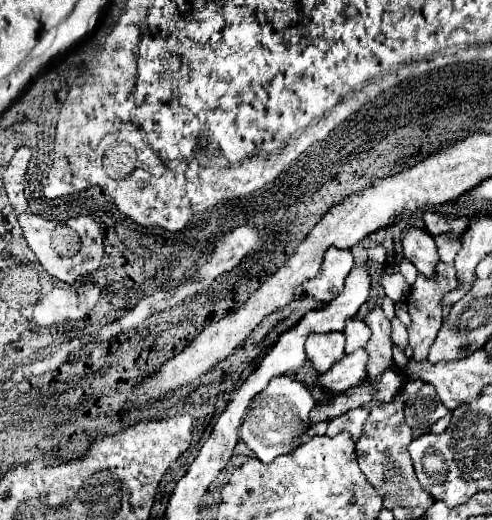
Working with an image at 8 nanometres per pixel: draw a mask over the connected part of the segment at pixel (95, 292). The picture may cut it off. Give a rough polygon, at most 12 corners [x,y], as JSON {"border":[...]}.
{"border":[[54,287],[34,321],[42,327],[80,321],[96,307],[100,289]]}

